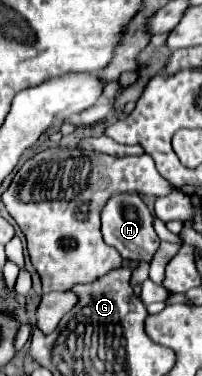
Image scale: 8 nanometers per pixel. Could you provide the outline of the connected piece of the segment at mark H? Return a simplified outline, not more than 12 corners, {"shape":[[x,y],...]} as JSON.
{"shape":[[115,194],[101,232],[123,260],[151,262],[161,246],[137,194]]}

